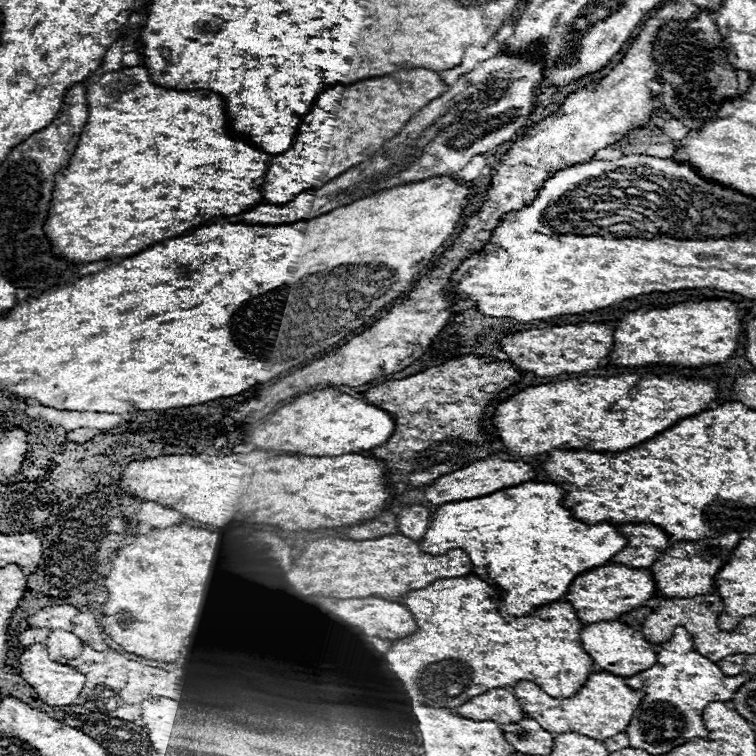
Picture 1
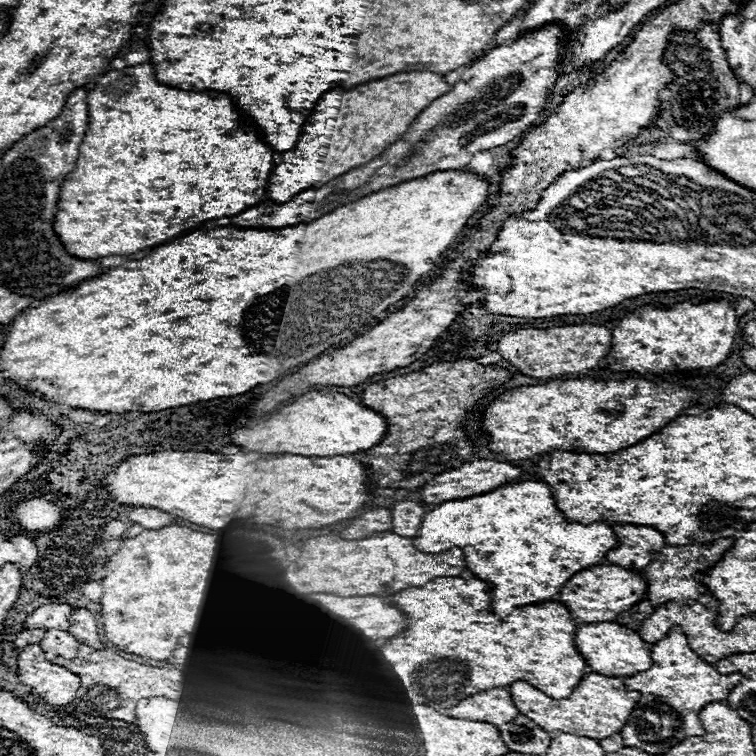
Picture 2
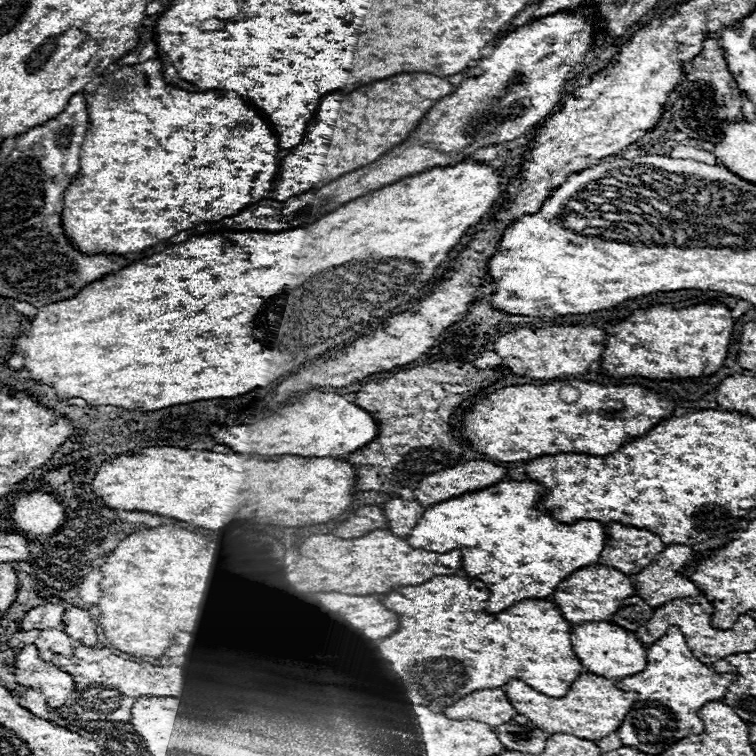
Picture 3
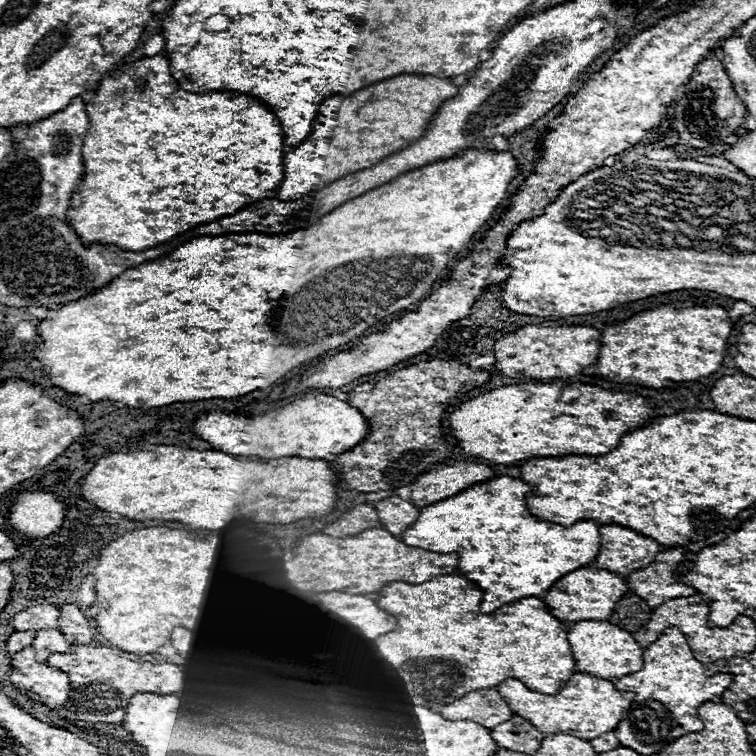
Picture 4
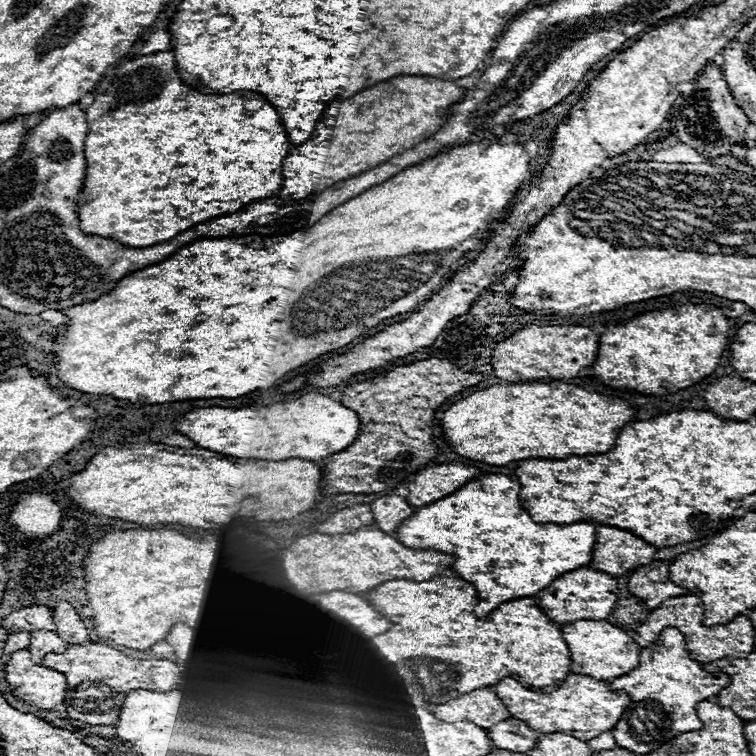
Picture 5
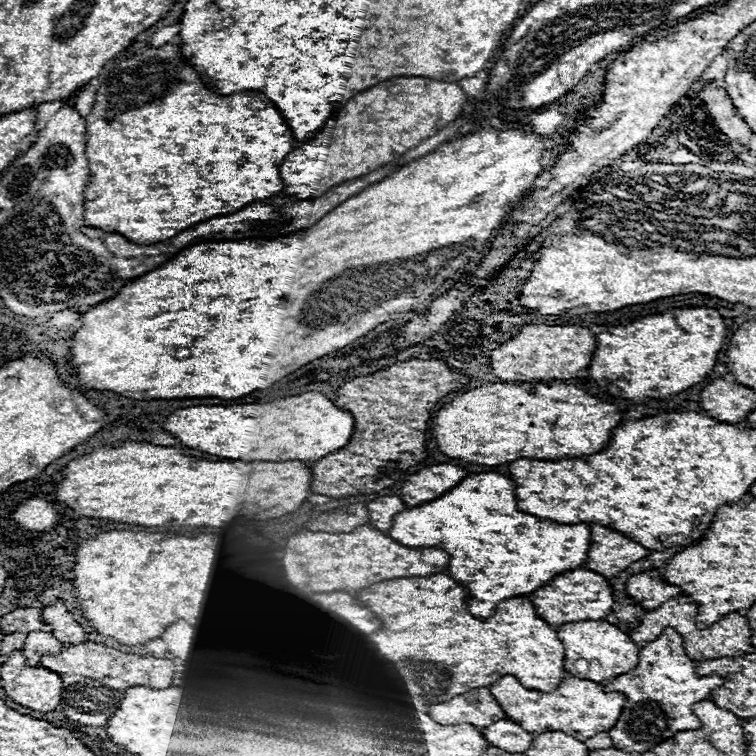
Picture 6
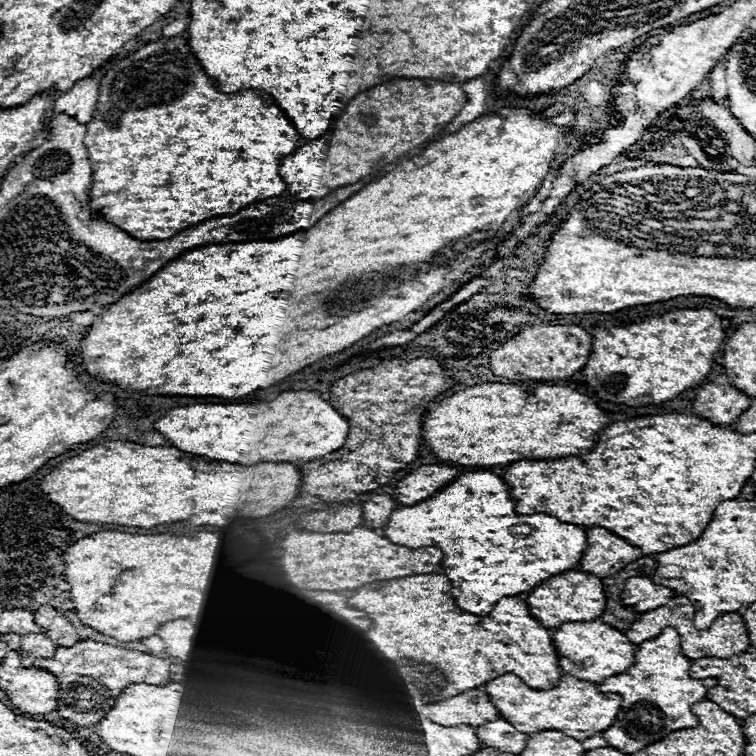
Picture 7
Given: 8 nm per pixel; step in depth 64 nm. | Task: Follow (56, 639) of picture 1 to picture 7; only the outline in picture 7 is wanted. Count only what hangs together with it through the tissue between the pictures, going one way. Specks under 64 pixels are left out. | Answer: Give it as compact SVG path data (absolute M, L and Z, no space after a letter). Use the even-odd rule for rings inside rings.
M24 634L22 636L22 646L20 646L20 656L22 656L22 664L32 666L36 658L46 658L46 656L54 656L56 652L56 644L44 634Z

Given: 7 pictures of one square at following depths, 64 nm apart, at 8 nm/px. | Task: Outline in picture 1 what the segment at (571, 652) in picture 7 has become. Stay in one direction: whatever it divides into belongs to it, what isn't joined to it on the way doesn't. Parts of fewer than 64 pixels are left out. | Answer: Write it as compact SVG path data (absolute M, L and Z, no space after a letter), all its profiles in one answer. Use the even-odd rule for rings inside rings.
M616 620L586 624L582 628L582 644L600 670L606 670L606 672L612 672L612 674L618 674L624 678L644 672L646 668L652 668L656 662L656 646L650 644L642 636L642 632L634 630L628 624L620 624Z

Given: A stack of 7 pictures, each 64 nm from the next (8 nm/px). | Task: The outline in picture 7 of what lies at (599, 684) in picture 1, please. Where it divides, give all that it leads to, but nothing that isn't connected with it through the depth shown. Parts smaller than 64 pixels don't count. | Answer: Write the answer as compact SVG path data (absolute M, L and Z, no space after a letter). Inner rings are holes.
M502 674L500 678L484 684L484 692L492 698L500 716L504 720L510 720L510 724L514 724L514 728L518 728L520 732L532 734L542 730L562 730L566 736L580 742L594 736L594 732L604 732L606 728L610 728L622 704L622 696L612 692L598 692L594 682L578 680L568 674L564 674L560 678L560 684L552 690L534 690L528 688L518 676Z

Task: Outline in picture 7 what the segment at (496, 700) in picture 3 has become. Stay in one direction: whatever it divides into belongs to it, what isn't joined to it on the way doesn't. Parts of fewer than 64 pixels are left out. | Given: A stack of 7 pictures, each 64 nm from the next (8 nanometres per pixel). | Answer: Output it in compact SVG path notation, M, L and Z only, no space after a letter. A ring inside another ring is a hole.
M478 688L462 692L448 700L440 700L436 704L426 704L420 708L420 714L424 714L428 720L434 720L436 724L470 724L474 728L500 718L490 696Z

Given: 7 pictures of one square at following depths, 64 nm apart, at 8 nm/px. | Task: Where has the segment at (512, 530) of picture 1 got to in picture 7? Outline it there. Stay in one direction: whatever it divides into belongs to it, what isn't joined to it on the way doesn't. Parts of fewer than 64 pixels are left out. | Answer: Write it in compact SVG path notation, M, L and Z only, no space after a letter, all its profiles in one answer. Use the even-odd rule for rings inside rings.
M466 472L460 474L450 486L442 488L428 500L422 500L414 506L400 506L396 508L388 524L384 526L384 536L396 544L408 548L420 546L436 546L444 552L442 570L446 578L452 582L452 596L456 598L458 606L470 614L486 616L492 612L494 604L504 596L516 596L522 592L534 590L542 580L556 576L558 572L574 570L580 564L582 550L586 550L586 530L576 524L564 524L558 518L532 514L532 516L518 516L514 512L514 500L510 496L508 484L492 474L492 472ZM516 524L528 524L532 530L530 534L512 534L510 528Z

